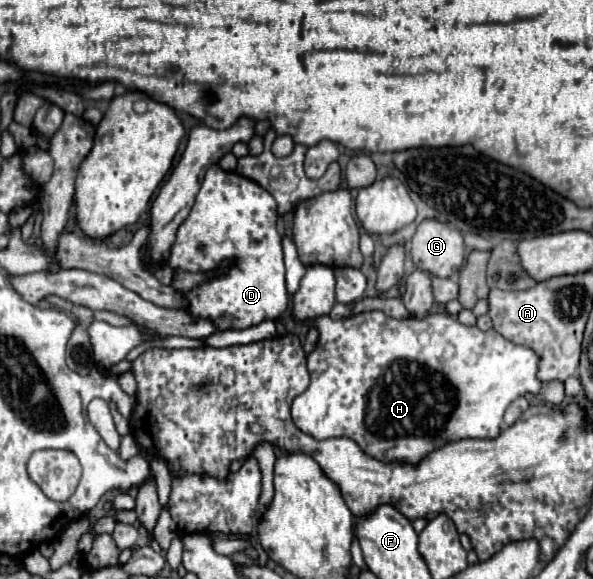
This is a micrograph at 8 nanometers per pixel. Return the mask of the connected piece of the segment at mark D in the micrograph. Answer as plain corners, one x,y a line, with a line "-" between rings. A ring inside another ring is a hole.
218,164
208,168
204,182
200,186
200,192
196,196
196,202
188,214
188,218
180,224
176,232
176,242
170,248
170,254
164,258
160,266
148,266
150,272
162,282
172,286
174,276
178,270
182,272
194,272
194,274
208,274
208,278
198,284
196,288
188,292
180,292
184,300
188,300
188,312
190,316
200,316
204,320
212,320
216,324
216,330
244,330
250,326
256,326
264,320
276,320
286,308
288,308
288,290
284,280
284,258
282,258
282,240
276,228
278,222
278,210
276,200
270,192
266,192
262,186
258,186
254,180
248,180
236,172
222,170
-
222,262
232,262
226,272
218,272

